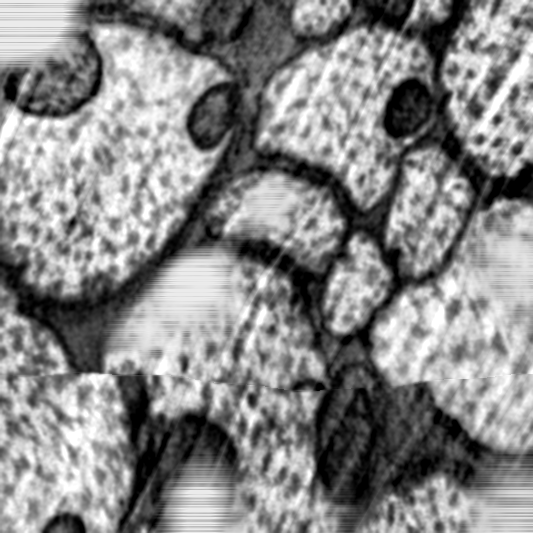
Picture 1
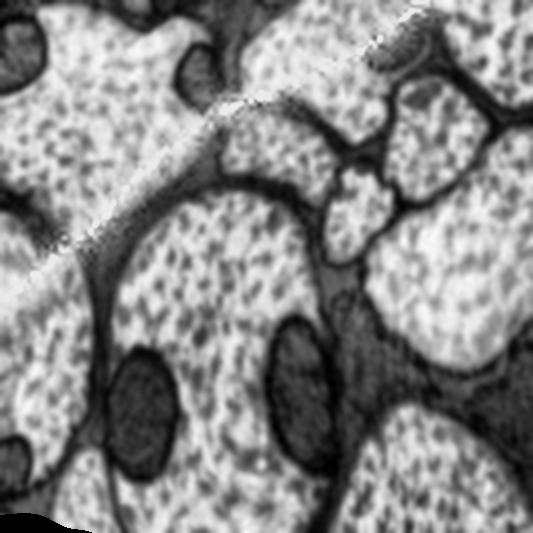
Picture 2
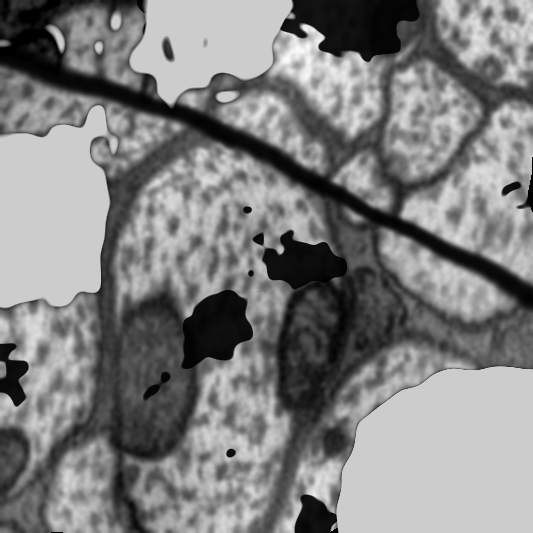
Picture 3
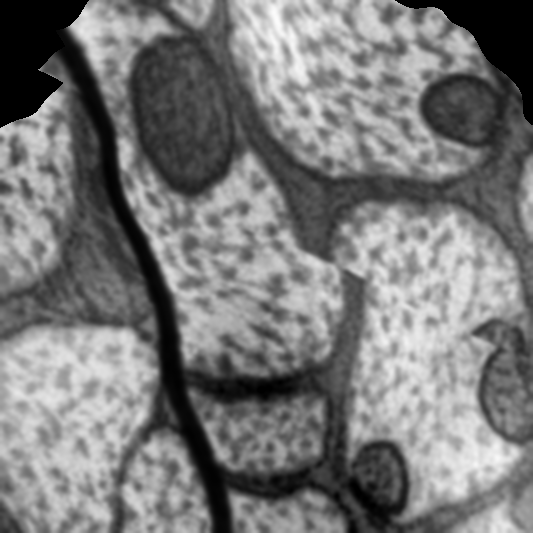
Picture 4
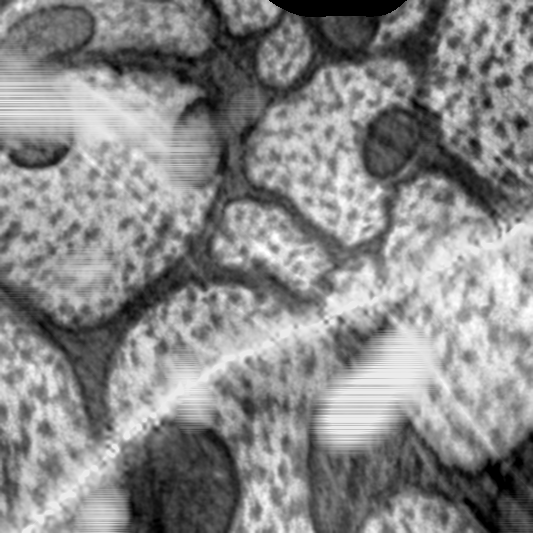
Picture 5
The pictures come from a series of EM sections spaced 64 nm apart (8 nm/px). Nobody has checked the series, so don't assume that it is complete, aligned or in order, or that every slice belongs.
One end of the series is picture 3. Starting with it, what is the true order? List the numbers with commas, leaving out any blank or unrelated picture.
3, 5, 4, 2, 1

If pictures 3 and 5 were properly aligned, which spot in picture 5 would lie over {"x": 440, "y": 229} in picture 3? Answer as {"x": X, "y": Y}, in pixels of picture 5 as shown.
{"x": 456, "y": 314}

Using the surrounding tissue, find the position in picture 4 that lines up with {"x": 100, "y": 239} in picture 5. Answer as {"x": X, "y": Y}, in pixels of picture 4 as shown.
{"x": 421, "y": 330}

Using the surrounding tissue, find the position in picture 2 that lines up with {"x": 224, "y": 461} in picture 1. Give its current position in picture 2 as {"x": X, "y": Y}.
{"x": 161, "y": 408}

